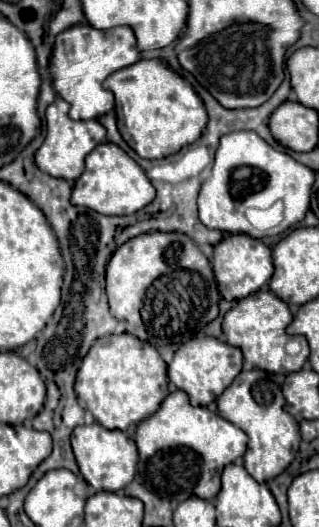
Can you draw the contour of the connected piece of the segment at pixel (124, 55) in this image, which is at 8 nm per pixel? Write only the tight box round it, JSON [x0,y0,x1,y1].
[50,23,140,119]

